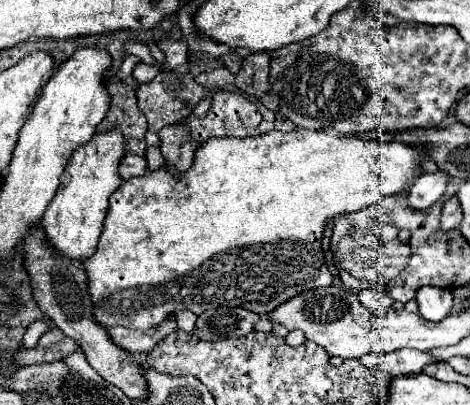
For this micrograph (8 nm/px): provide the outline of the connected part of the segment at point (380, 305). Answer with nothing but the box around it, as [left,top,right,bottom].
[358,289,392,311]

